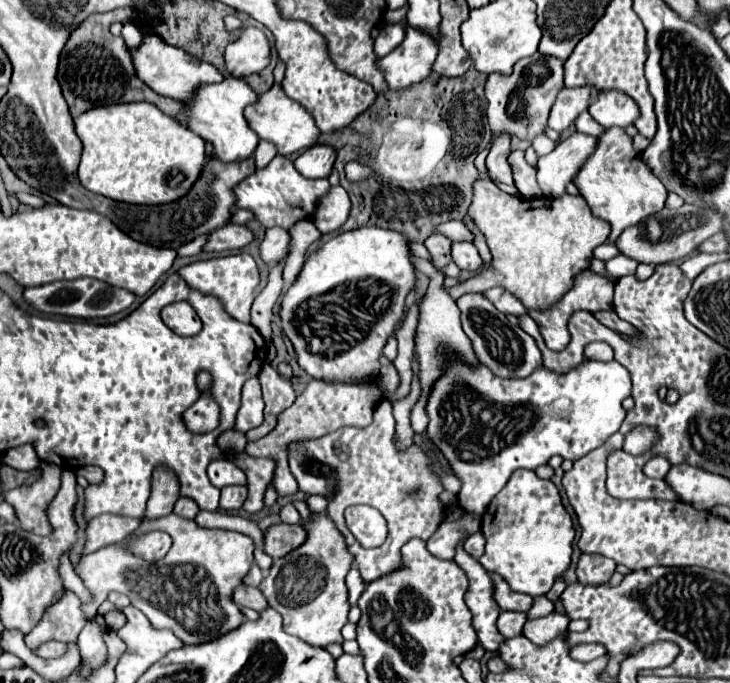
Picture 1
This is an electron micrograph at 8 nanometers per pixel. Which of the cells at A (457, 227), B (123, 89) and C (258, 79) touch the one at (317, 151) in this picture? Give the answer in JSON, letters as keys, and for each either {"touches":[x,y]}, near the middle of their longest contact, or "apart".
{"A":"apart","B":"apart","C":"apart"}

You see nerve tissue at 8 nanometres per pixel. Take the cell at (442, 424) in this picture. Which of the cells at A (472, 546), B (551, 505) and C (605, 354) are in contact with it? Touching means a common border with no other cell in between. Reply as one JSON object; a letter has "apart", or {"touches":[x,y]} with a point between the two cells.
{"A":"apart","B":{"touches":[505,484]},"C":{"touches":[598,360]}}

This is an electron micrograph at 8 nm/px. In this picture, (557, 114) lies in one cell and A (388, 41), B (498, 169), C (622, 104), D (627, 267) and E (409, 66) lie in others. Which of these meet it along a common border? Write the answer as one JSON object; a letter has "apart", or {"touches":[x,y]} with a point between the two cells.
{"A":"apart","B":"apart","C":{"touches":[590,101]},"D":"apart","E":"apart"}

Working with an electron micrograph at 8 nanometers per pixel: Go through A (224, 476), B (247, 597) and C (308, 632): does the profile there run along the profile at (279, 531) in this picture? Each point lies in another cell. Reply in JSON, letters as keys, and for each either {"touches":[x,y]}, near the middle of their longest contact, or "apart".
{"A":"apart","B":"apart","C":{"touches":[294,548]}}

